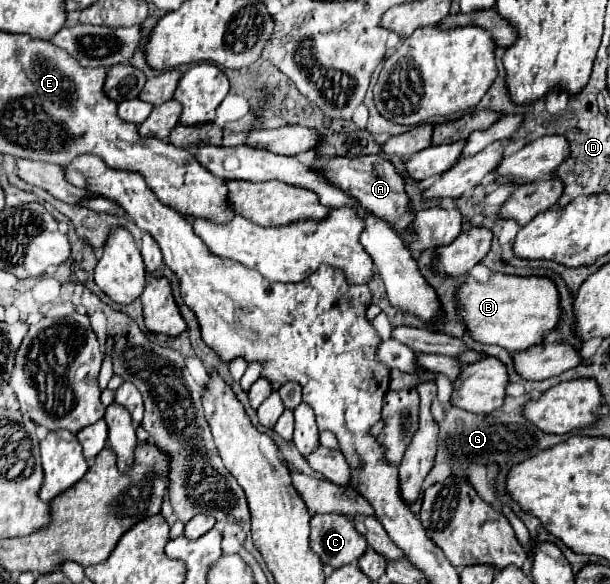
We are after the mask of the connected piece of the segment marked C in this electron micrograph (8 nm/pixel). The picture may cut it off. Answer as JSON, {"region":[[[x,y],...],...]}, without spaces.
{"region":[[[315,514],[311,518],[311,548],[323,564],[341,568],[357,562],[367,550],[367,540],[345,514]]]}

